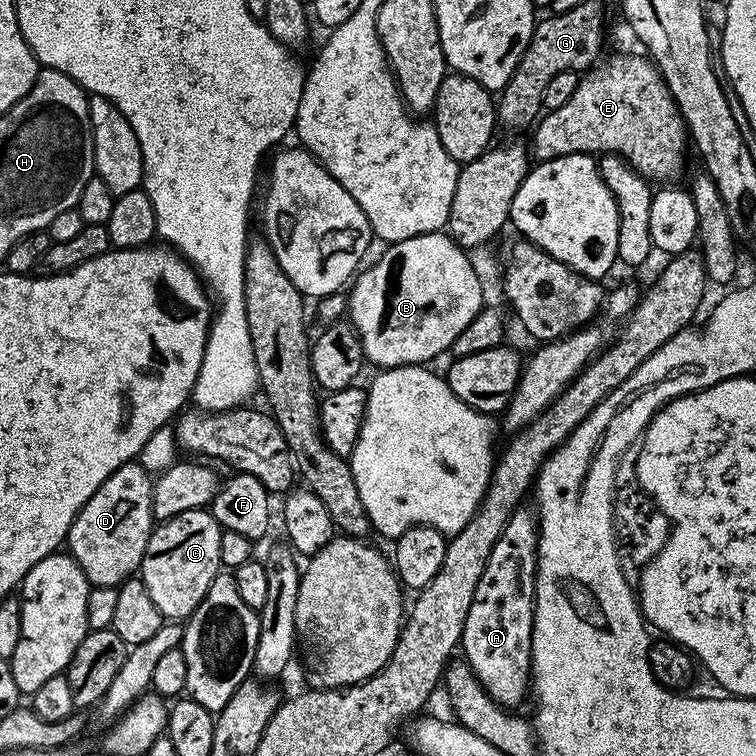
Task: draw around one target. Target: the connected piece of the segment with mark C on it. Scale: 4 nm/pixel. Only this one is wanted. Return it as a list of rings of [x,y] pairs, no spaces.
[[[207,507],[186,510],[169,520],[161,520],[153,527],[146,542],[146,554],[140,563],[138,578],[146,586],[154,606],[165,621],[184,622],[206,598],[210,582],[222,570],[222,529]]]

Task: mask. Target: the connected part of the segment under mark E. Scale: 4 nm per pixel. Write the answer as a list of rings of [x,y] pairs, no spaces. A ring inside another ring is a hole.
[[[647,55],[641,56],[612,56],[604,65],[593,67],[587,74],[581,75],[578,90],[574,90],[574,94],[562,106],[558,106],[558,110],[553,112],[545,111],[539,117],[538,123],[534,130],[536,133],[532,136],[532,144],[530,143],[530,152],[537,161],[553,160],[554,158],[562,158],[566,154],[578,154],[586,152],[589,154],[603,154],[612,152],[615,156],[621,156],[639,176],[644,176],[649,182],[676,182],[680,175],[684,172],[684,151],[690,148],[690,137],[688,129],[684,126],[684,119],[680,117],[679,110],[676,109],[676,103],[672,101],[670,90],[666,86],[666,82],[660,76],[660,69]]]

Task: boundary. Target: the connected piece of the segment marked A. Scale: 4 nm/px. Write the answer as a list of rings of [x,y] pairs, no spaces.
[[[527,506],[516,508],[490,552],[474,601],[467,611],[460,650],[489,697],[503,708],[516,708],[530,688],[532,632],[536,605],[538,518]]]

